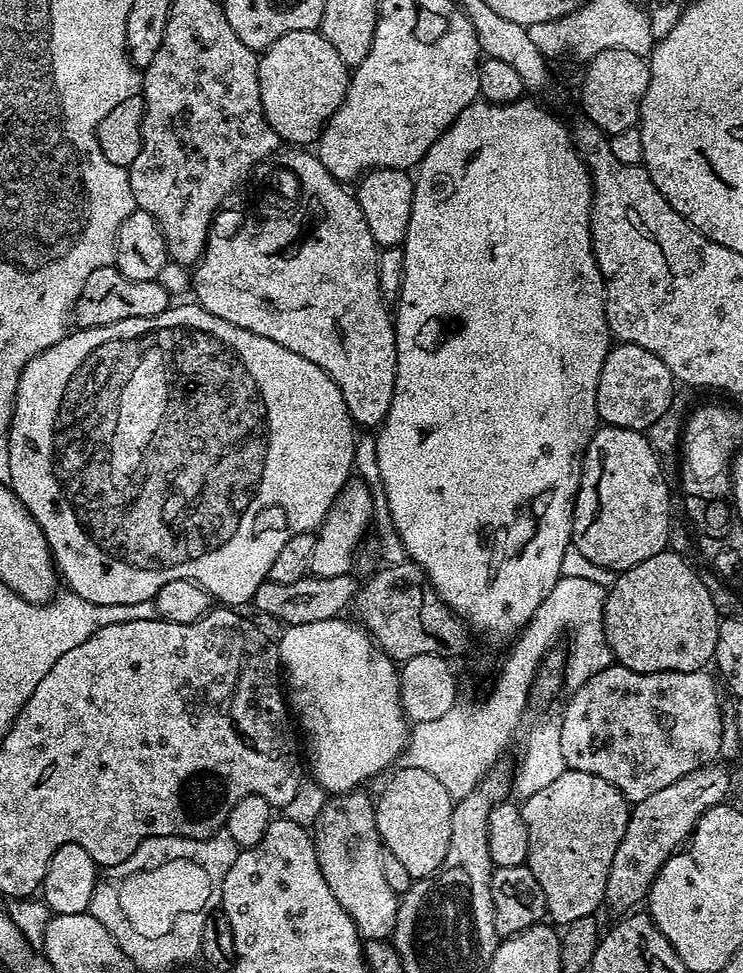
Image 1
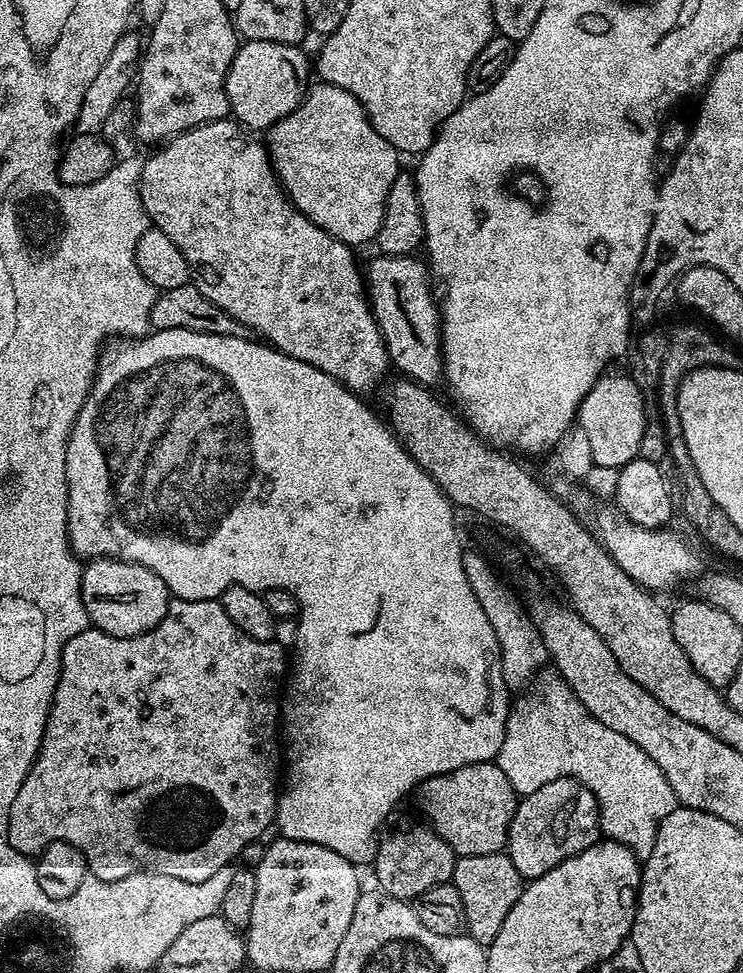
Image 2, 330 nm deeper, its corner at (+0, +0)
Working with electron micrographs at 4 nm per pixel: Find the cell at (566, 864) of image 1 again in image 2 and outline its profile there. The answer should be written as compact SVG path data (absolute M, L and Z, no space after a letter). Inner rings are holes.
M570 776L546 782L534 794L517 803L516 813L510 822L506 855L514 862L514 870L525 881L536 880L546 870L554 870L558 862L582 854L591 844L601 839L600 811L591 790Z

